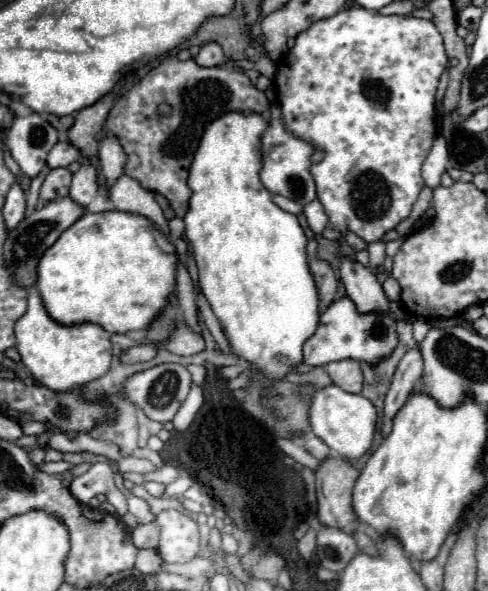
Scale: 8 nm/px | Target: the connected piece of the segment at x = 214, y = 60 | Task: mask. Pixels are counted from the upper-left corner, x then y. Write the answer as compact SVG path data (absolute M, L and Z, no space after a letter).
M206 43L200 53L196 55L196 63L202 67L216 67L224 63L224 55L222 55L222 47L218 43Z

